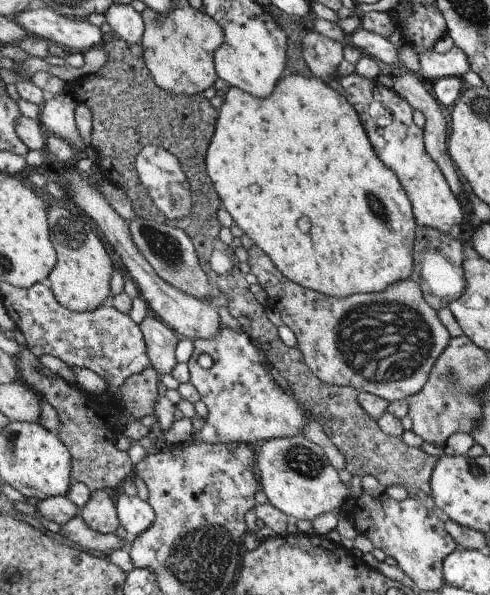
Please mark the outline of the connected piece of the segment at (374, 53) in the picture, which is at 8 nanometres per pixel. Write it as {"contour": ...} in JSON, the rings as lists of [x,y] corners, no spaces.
{"contour":[[[358,28],[352,32],[354,46],[363,54],[381,60],[385,64],[395,64],[399,62],[397,58],[397,48],[394,44],[377,33],[369,32],[363,28]]]}

